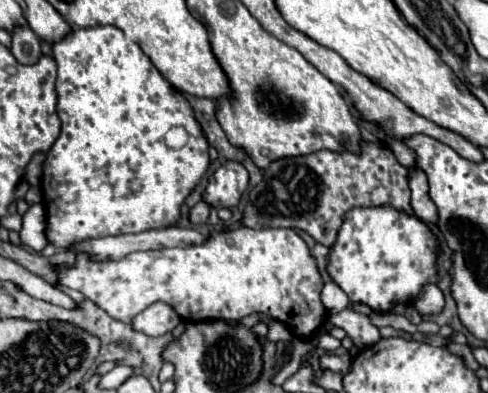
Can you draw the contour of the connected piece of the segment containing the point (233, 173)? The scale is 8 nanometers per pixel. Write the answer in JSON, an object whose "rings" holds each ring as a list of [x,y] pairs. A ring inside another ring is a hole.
{"rings":[[[223,162],[215,174],[209,178],[209,184],[203,192],[203,202],[211,208],[235,208],[247,190],[249,174],[241,162]]]}

